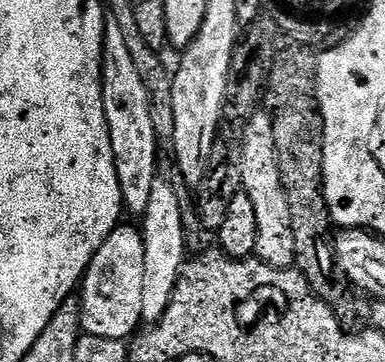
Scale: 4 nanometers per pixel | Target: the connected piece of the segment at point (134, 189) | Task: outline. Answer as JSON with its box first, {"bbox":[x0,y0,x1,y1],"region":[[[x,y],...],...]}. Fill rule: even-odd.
{"bbox":[103,18,161,218],"region":[[[113,18],[108,19],[103,35],[103,105],[105,122],[109,122],[109,142],[113,146],[123,207],[128,213],[132,212],[135,218],[141,218],[149,206],[153,182],[160,175],[161,145],[157,130],[153,130],[153,118],[149,115],[149,90],[145,90],[145,82],[141,82],[133,57],[125,46],[121,26],[117,26]]]}

